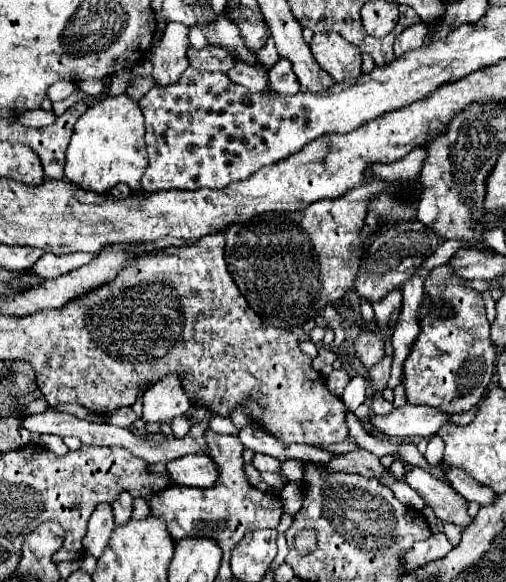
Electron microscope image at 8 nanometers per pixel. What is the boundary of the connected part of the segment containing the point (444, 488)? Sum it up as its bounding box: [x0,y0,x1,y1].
[405,468,473,530]

